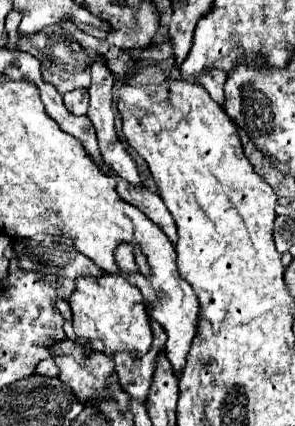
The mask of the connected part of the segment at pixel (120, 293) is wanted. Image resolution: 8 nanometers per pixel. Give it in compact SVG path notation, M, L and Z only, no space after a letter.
M122 243L116 249L116 265L120 267L120 273L104 271L100 277L76 277L76 289L70 297L72 327L78 339L102 339L106 355L114 355L118 351L138 351L138 355L144 355L152 345L152 331L140 290L126 281L130 273L138 271L132 245Z

